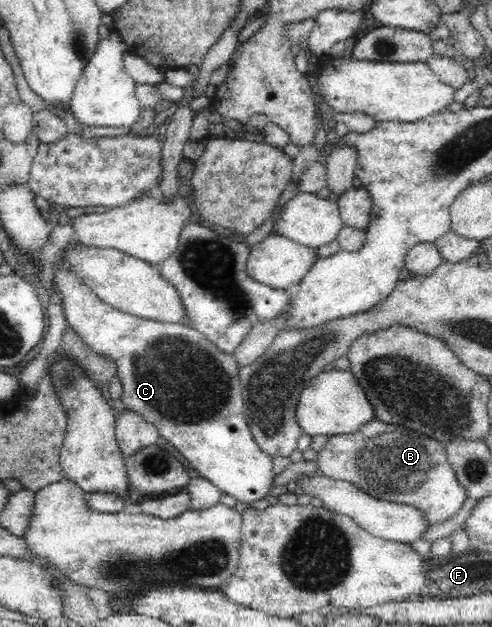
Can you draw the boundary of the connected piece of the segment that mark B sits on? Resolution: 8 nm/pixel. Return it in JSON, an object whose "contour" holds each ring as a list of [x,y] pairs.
{"contour":[[[377,419],[355,433],[329,436],[316,463],[325,477],[349,481],[377,499],[417,507],[433,525],[451,519],[466,500],[465,488],[456,478],[443,444]]]}

